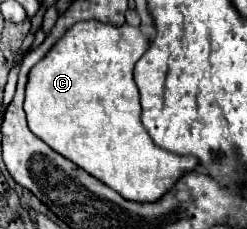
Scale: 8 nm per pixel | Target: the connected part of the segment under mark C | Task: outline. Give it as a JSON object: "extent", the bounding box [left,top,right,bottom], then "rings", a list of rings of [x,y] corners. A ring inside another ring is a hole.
{"extent":[25,22,197,202],"rings":[[[77,22],[51,48],[51,52],[29,72],[25,94],[25,114],[33,134],[37,134],[53,150],[75,162],[79,168],[83,168],[97,180],[105,182],[117,192],[123,192],[125,198],[137,202],[155,202],[177,182],[177,178],[197,168],[197,158],[177,156],[159,148],[139,120],[141,104],[139,90],[133,82],[133,66],[147,48],[147,36],[141,34],[139,28],[133,28],[129,24],[117,28],[101,22]],[[125,180],[133,184],[131,190],[121,188]]]}

